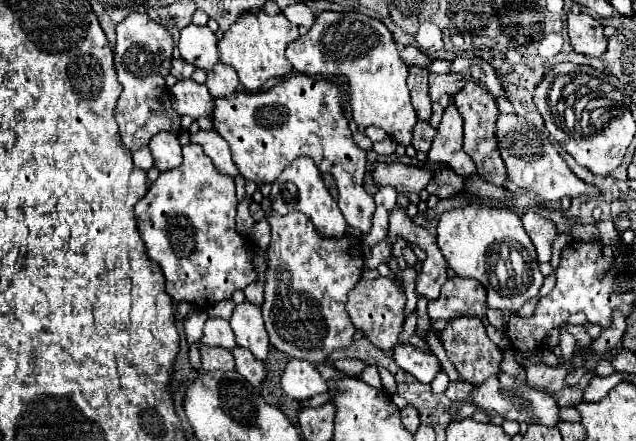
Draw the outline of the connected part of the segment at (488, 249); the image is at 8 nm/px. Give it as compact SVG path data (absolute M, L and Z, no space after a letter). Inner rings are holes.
M479 205L445 211L437 225L437 245L447 265L459 277L477 279L485 287L489 309L519 311L529 299L539 295L543 275L535 247L513 211Z

